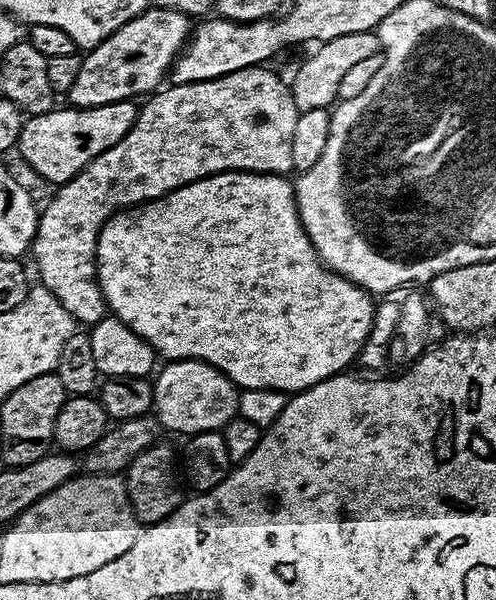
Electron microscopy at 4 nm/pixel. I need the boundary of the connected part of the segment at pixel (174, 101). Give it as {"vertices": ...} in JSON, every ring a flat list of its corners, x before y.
{"vertices":[[264,65,248,67,238,69,237,72,226,73,217,79,207,79,197,83,172,83,163,89,157,90,145,102,149,103,137,110,136,123,130,129,130,133,126,133,126,137,122,137,122,141,118,141,118,145,114,145,113,148,106,149,106,153,101,153,98,157,94,157,94,161,90,161,90,165,86,165,86,169,82,169,82,173,78,173,70,181,59,184,53,190,56,192,53,193,52,200,45,207,43,204,36,220,36,235,32,238,30,255,31,258,36,258,36,271,40,274,39,282,47,291,54,293,54,297,58,297,62,309,66,309,66,313,70,313,70,317,74,317,77,324,84,325,85,323,85,325,91,325,105,318,106,315,104,292,100,290,100,280,98,278,96,242,100,239,100,231,106,225,106,221,112,218,113,215,117,215,120,211,127,211,130,207,138,207,142,203,148,203,152,199,161,199,163,195,169,195,171,191,178,189,182,185,190,185,194,181,217,175,223,171,255,171,257,175,283,176,287,176,292,171,290,156,292,155,294,125,298,125,300,111,295,105,291,86,287,82,284,84,274,72,267,71,267,69,268,67]]}

